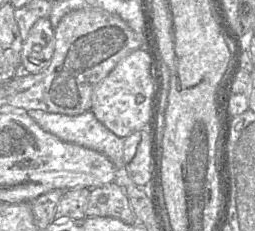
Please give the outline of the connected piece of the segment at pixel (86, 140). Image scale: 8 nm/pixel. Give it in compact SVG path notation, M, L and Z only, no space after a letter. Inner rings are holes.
M29 110L28 115L57 138L95 150L109 158L122 172L124 138L106 128L91 111L78 115Z

